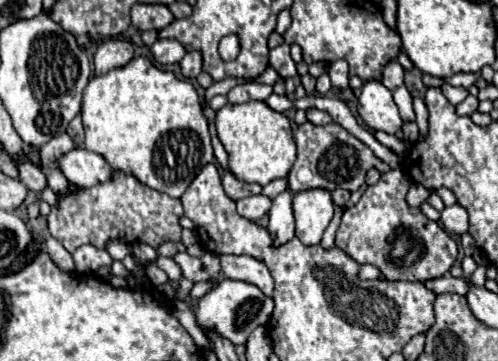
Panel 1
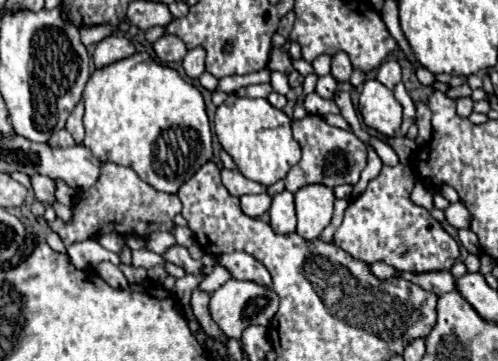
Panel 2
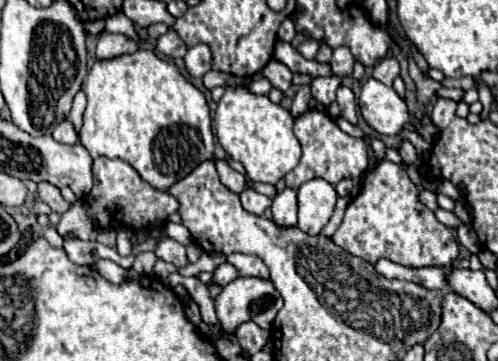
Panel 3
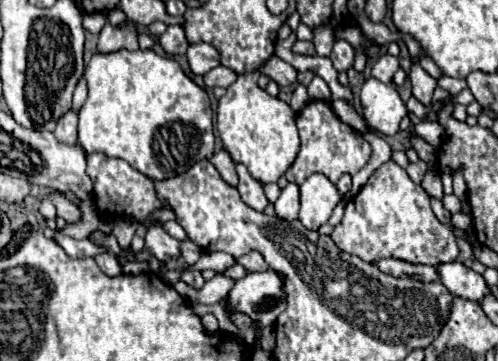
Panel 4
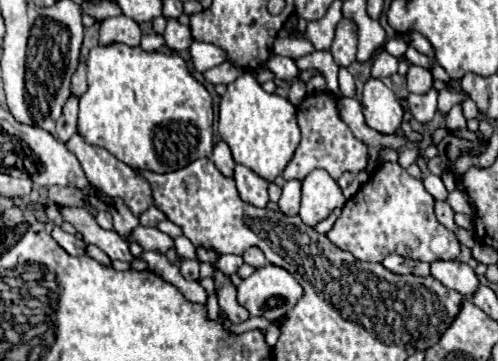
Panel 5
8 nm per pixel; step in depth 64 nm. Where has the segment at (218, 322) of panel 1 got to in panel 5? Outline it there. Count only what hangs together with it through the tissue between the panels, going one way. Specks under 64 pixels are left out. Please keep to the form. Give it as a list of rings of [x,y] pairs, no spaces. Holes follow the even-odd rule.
[[[274,264],[258,268],[238,286],[238,300],[250,316],[264,316],[276,322],[302,298],[304,290],[296,278]]]

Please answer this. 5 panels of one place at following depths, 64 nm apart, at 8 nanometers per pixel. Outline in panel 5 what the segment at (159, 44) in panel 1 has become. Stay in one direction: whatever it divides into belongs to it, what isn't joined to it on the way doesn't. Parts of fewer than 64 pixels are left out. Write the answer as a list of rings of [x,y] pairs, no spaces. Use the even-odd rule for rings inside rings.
[[[170,18],[168,20],[166,32],[164,32],[164,40],[166,40],[166,46],[170,50],[174,50],[174,52],[186,50],[194,42],[192,40],[192,34],[190,34],[190,28],[186,24],[180,24],[176,18]]]

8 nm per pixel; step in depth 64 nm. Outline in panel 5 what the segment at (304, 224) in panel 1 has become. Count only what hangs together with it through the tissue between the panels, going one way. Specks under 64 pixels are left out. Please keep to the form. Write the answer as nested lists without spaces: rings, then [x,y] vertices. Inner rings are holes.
[[[322,168],[312,170],[302,182],[302,206],[300,218],[308,226],[316,226],[328,218],[334,208],[342,208],[346,202],[338,182]]]

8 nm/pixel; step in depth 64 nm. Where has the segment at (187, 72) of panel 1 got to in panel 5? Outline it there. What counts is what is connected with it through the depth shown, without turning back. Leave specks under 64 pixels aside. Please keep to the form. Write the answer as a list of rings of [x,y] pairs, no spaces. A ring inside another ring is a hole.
[[[192,42],[190,54],[192,54],[194,68],[198,72],[204,72],[204,70],[214,68],[214,66],[228,60],[228,56],[226,56],[226,52],[222,48],[216,48],[214,44],[204,44],[204,42]]]

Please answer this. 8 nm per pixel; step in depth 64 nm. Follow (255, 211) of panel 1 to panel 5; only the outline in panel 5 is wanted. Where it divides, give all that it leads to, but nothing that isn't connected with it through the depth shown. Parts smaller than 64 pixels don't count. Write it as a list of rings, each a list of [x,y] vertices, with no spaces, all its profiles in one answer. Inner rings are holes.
[[[238,164],[234,168],[234,180],[240,192],[240,198],[252,206],[264,208],[268,204],[268,186],[270,182],[264,180],[262,176],[258,176],[256,172],[252,172],[250,168]]]

